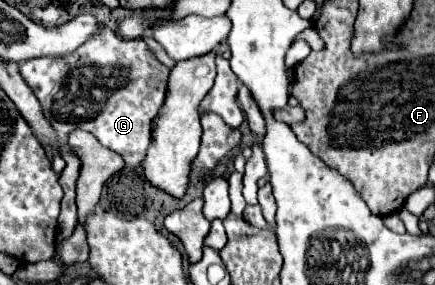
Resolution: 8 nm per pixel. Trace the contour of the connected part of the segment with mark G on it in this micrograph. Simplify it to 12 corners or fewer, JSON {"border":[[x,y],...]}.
{"border":[[99,34],[27,60],[59,136],[81,128],[143,162],[169,68]]}

